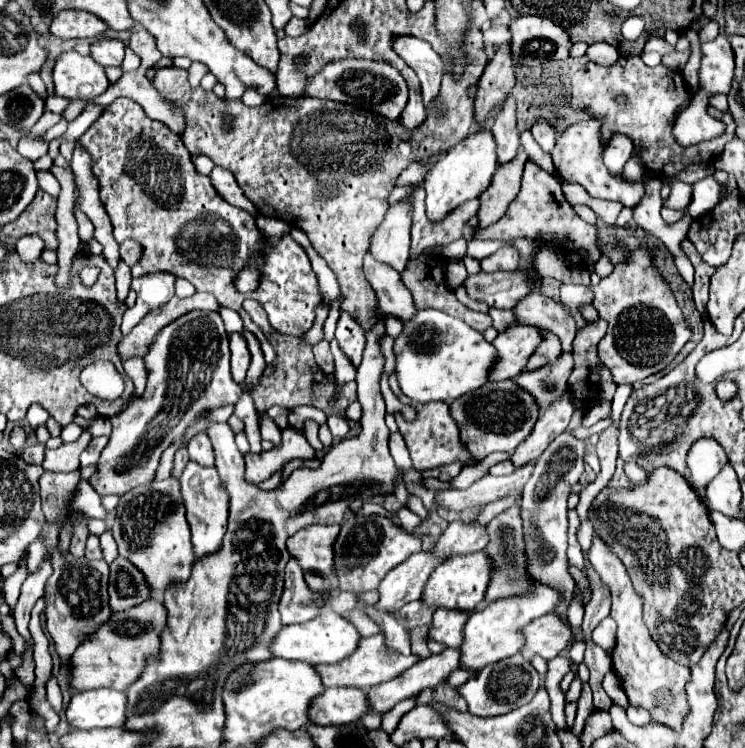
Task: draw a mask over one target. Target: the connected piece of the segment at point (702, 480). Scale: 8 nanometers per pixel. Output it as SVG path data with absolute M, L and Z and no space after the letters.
M711 438L697 440L687 456L687 464L691 470L691 476L697 486L705 486L711 482L713 476L717 476L723 468L723 464L729 464L725 450Z

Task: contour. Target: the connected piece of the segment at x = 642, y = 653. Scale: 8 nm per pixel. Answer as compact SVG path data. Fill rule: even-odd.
M593 536L591 540L589 562L597 570L601 582L609 586L611 596L613 596L611 618L617 622L617 644L613 650L613 670L619 676L629 702L647 708L653 720L665 726L671 726L673 730L679 730L683 724L683 716L687 714L685 684L689 682L689 676L691 676L689 668L673 662L669 656L663 656L659 646L653 642L641 616L641 604L643 604L641 596L633 590L623 562L607 548L607 544L599 536Z

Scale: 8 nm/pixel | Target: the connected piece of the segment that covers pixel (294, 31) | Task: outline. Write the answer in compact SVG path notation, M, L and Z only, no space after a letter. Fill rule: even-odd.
M291 18L291 22L285 26L285 34L291 38L301 36L305 30L309 28L309 20L301 20L301 18Z

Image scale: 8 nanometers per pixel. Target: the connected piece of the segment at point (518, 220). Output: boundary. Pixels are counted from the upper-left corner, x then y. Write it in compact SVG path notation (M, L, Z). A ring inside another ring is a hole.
M527 162L525 170L523 170L523 180L521 180L521 190L515 196L515 200L509 204L509 210L505 212L505 216L495 222L489 228L477 228L475 238L481 240L511 240L511 238L539 238L543 234L549 234L553 238L565 238L567 250L571 254L577 254L579 250L585 250L587 258L595 264L601 258L601 248L597 242L597 226L591 226L587 222L583 222L573 206L567 202L561 184L549 174L545 172L541 166L537 166L535 162Z

